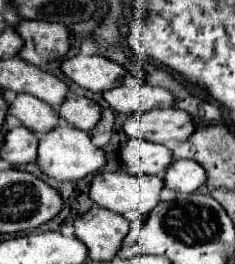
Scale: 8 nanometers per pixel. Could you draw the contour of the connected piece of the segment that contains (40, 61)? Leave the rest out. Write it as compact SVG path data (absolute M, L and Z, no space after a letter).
M22 21L16 29L24 39L20 57L36 67L46 67L70 51L70 29L64 23Z

